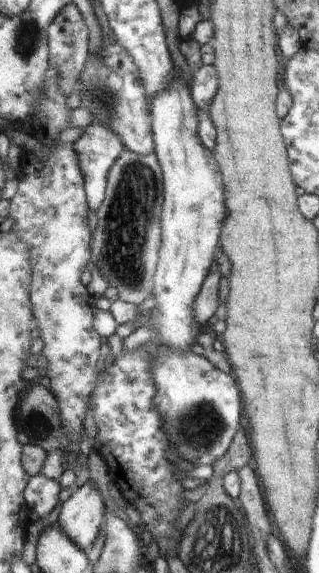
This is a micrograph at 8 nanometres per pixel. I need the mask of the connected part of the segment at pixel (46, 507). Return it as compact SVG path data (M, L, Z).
M40 474L30 479L25 499L40 518L47 520L50 513L60 505L62 490L63 485L59 481L50 479L46 474Z

